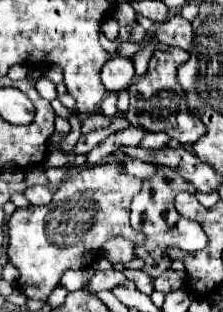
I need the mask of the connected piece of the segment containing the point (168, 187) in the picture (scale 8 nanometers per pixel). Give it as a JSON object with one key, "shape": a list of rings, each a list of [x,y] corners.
{"shape":[[[150,178],[144,180],[142,190],[132,198],[132,214],[130,214],[130,226],[136,232],[142,232],[146,236],[146,240],[142,244],[134,244],[134,254],[138,258],[144,260],[142,270],[154,280],[158,278],[162,272],[168,270],[170,262],[166,256],[162,256],[162,250],[166,250],[168,246],[180,246],[182,250],[188,252],[196,252],[202,250],[206,246],[206,238],[204,238],[204,230],[200,230],[200,226],[196,226],[196,222],[188,222],[186,218],[182,218],[176,208],[174,208],[174,198],[176,198],[176,188],[172,182],[166,182],[164,178]]]}

